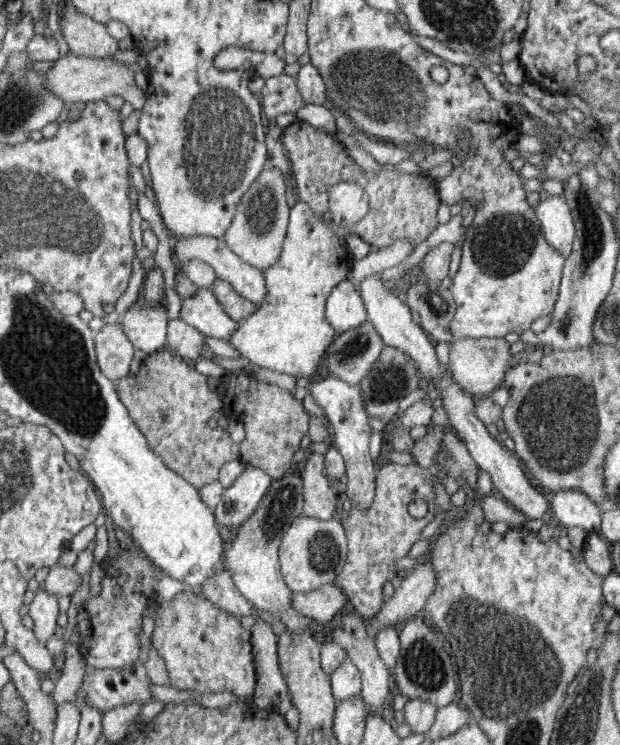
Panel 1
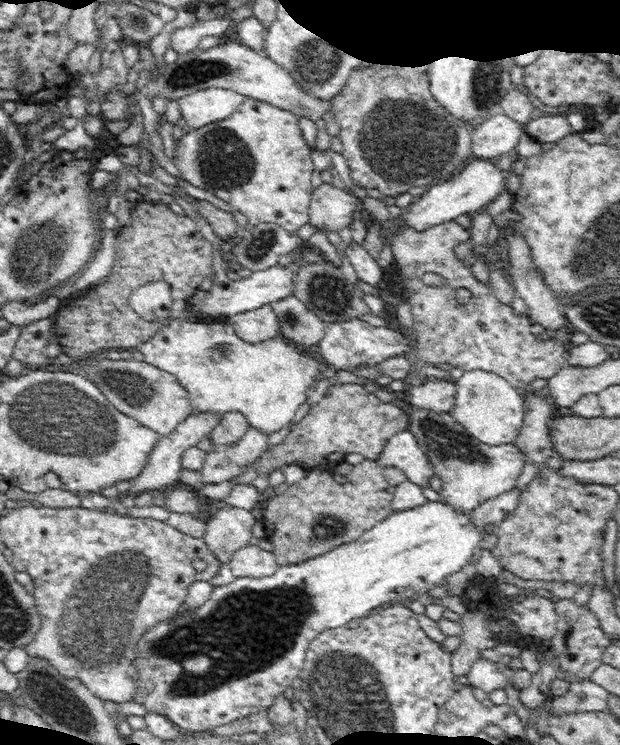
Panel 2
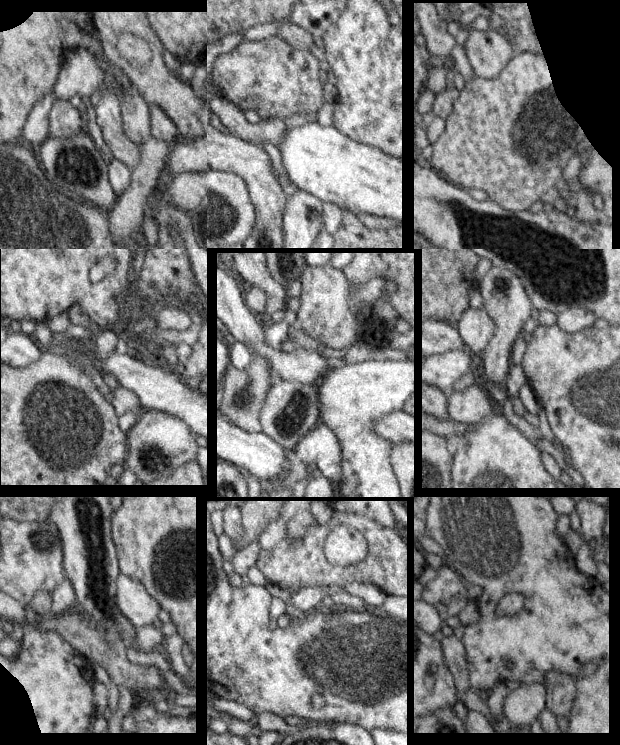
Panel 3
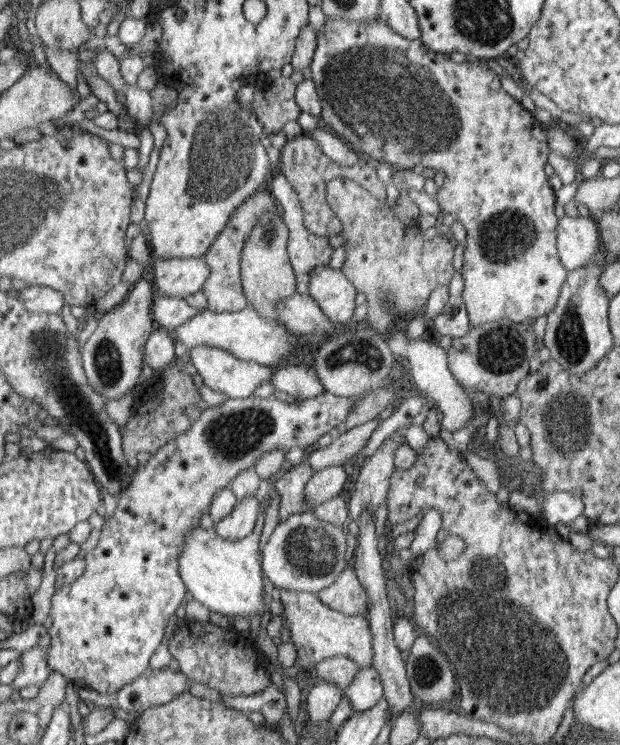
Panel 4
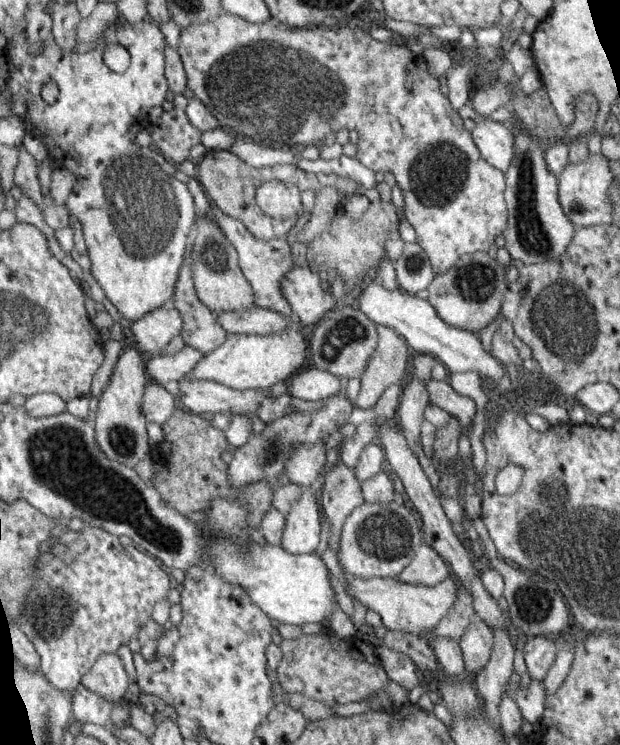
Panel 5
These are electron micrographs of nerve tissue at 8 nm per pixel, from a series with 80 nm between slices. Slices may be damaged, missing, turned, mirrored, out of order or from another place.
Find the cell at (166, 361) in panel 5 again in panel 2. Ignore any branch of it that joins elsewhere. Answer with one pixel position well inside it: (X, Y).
(221, 467)

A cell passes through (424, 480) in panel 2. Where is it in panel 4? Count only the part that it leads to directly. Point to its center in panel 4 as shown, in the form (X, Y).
(242, 523)

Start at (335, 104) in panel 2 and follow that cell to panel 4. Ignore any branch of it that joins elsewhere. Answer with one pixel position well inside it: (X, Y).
(590, 433)

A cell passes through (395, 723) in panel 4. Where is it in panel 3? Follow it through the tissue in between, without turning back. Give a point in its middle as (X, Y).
(64, 122)

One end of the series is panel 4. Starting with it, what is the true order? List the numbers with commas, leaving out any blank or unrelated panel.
4, 5, 3, 1, 2

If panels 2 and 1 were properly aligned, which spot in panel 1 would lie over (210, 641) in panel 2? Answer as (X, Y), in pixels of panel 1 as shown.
(27, 327)

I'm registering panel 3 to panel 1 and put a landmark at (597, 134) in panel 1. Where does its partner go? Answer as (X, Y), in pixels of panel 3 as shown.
(145, 700)

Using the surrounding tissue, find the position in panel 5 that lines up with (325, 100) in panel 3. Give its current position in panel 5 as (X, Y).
(269, 642)

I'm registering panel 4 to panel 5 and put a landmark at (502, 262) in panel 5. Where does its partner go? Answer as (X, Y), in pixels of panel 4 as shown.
(530, 345)

